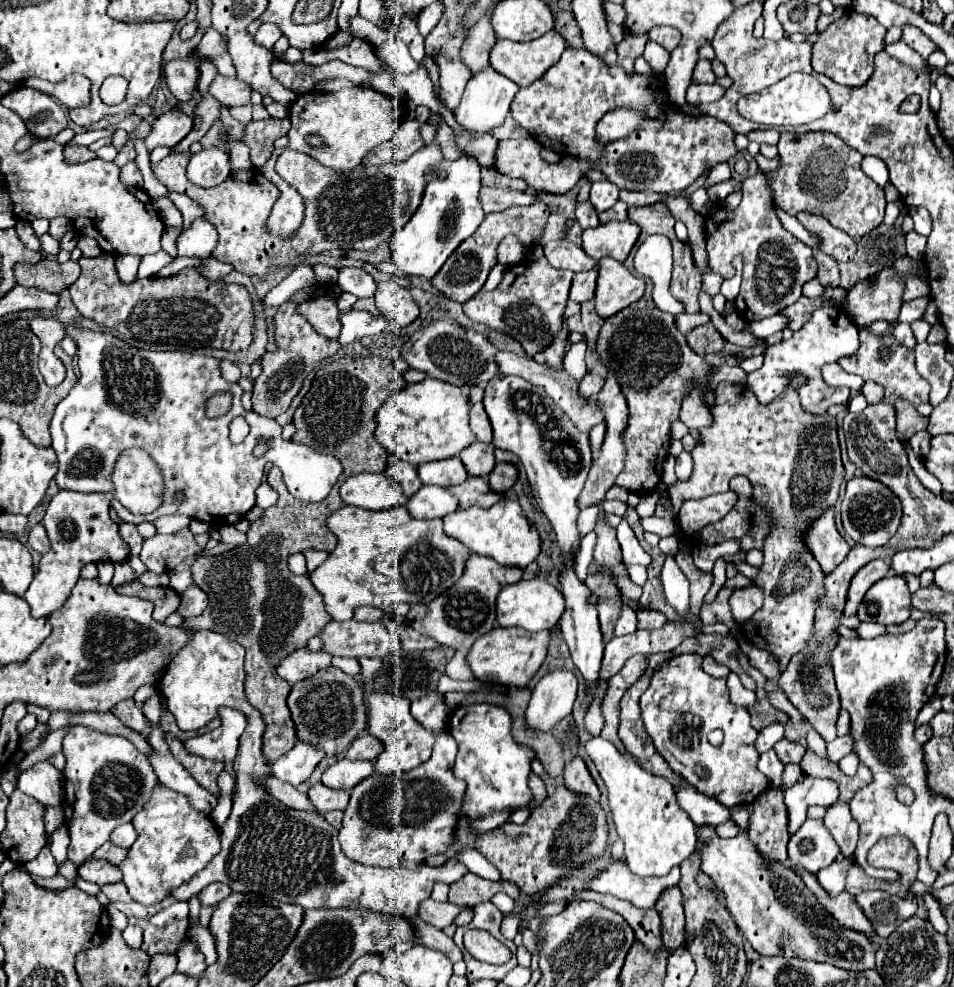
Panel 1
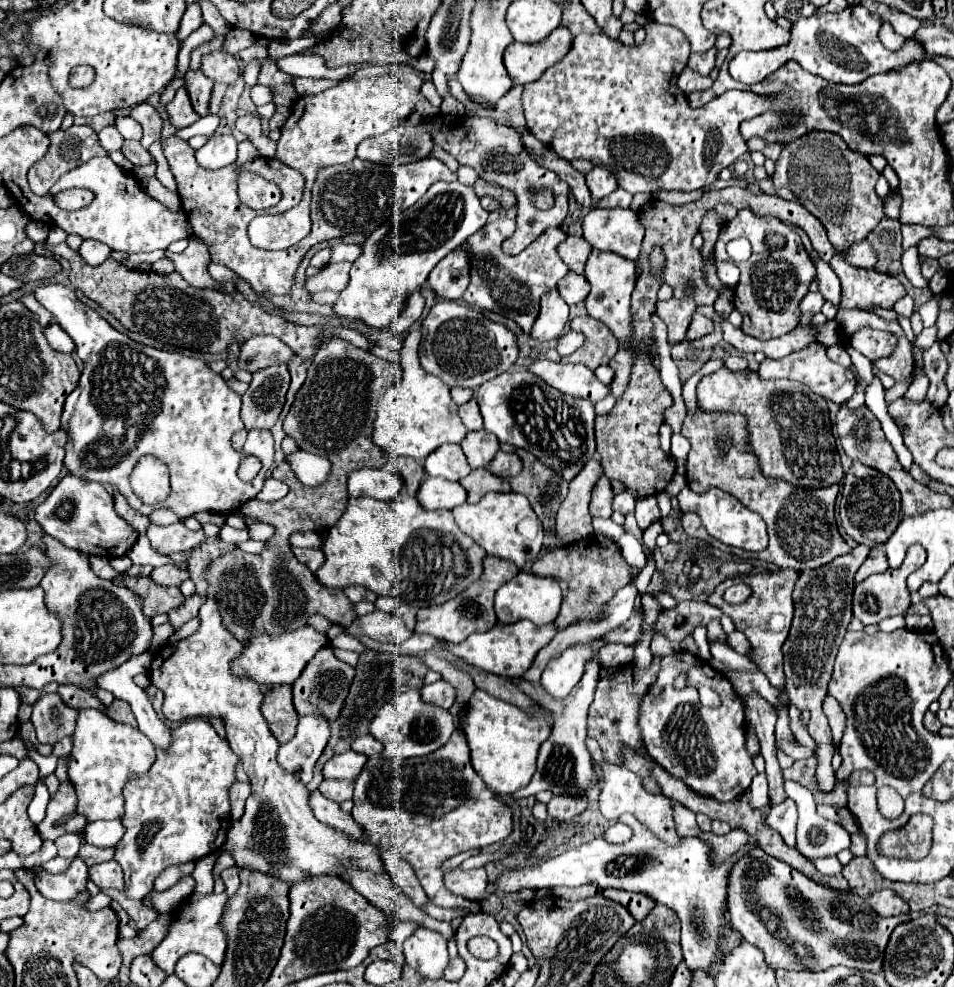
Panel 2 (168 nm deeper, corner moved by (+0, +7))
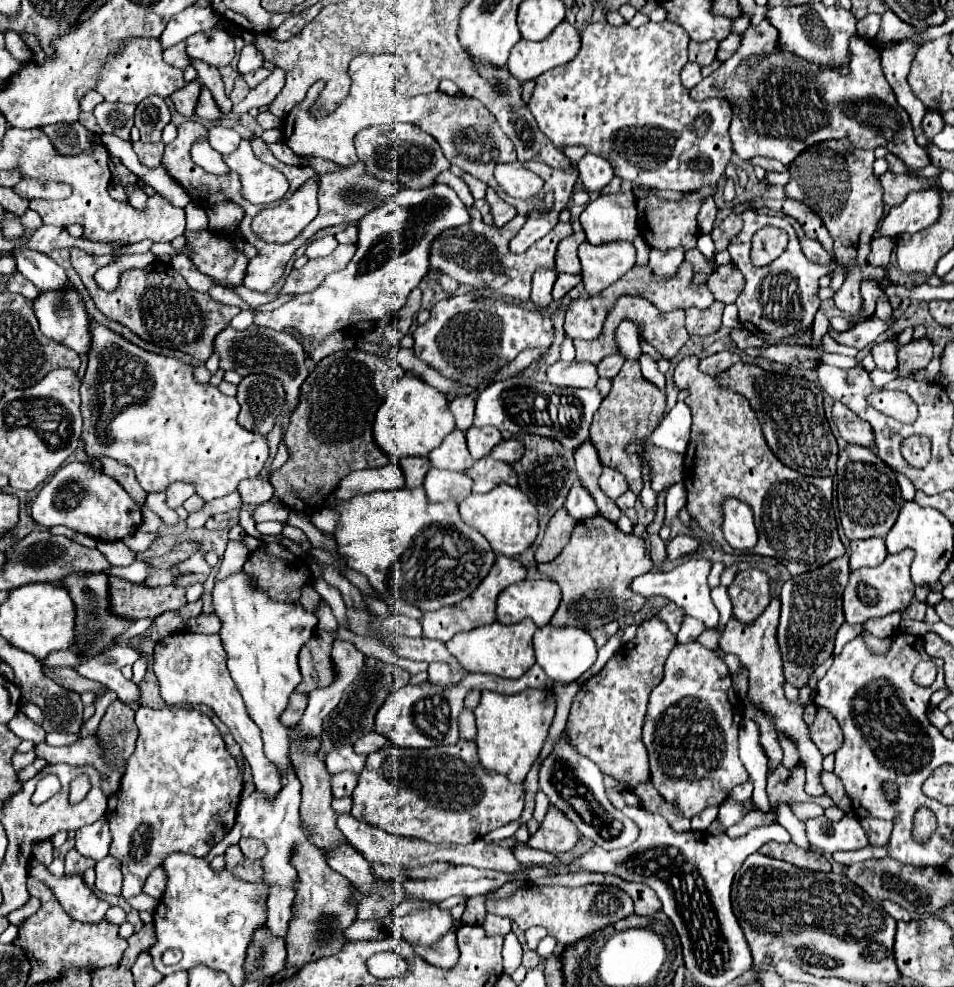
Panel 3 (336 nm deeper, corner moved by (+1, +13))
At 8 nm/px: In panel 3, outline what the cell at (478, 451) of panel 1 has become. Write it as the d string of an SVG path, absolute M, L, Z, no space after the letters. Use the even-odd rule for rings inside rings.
M470 427L466 431L466 441L468 441L468 451L470 455L478 461L486 455L490 455L490 451L502 441L500 437L500 431L494 429L494 427Z

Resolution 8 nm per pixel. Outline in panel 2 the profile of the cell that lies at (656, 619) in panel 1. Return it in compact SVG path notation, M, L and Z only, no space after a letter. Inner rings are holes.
M639 609L639 613L633 613L631 619L627 619L623 625L611 629L607 633L607 637L603 637L601 641L597 641L599 645L605 645L605 643L625 643L625 645L631 645L639 631L641 631L641 621L643 621L643 609Z

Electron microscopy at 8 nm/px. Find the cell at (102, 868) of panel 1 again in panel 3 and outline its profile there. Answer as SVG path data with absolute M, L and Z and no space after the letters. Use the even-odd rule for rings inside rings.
M104 857L96 863L96 887L104 893L120 895L122 889L122 869L118 865L116 857Z

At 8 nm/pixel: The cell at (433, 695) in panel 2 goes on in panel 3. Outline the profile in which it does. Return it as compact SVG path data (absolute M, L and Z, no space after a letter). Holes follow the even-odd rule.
M430 663L428 675L428 681L434 685L456 685L456 681L462 679L462 675L452 671L446 663Z

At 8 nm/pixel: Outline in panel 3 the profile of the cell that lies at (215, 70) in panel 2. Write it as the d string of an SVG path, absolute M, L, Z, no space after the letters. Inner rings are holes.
M200 31L186 39L186 51L192 59L204 61L212 67L226 67L234 59L234 37L228 31Z

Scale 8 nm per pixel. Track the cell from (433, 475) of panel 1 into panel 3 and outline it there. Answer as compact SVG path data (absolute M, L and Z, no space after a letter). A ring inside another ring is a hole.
M454 429L450 437L442 441L440 447L430 451L430 465L436 469L448 471L466 471L474 463L472 455L466 449L466 439L460 429Z

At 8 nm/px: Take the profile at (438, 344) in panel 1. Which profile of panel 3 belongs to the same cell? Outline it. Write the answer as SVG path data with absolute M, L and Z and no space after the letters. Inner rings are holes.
M464 293L438 301L430 309L430 321L420 325L412 337L414 355L426 365L448 379L478 385L484 379L490 379L502 365L512 361L524 349L550 345L552 321L546 315L532 313L516 305L484 299L478 293Z

